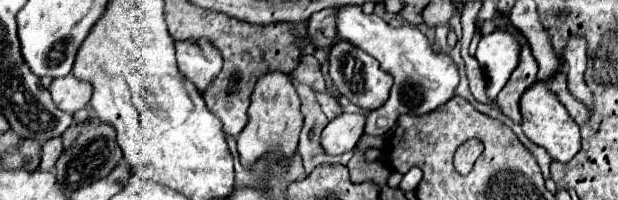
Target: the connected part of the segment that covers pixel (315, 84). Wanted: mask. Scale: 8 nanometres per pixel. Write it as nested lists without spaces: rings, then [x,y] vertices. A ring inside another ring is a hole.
[[[304,55],[300,65],[296,67],[296,73],[292,73],[292,77],[296,77],[300,83],[306,83],[310,85],[312,89],[316,91],[324,91],[326,93],[326,87],[324,87],[324,77],[320,73],[320,63],[316,57],[312,55]]]

